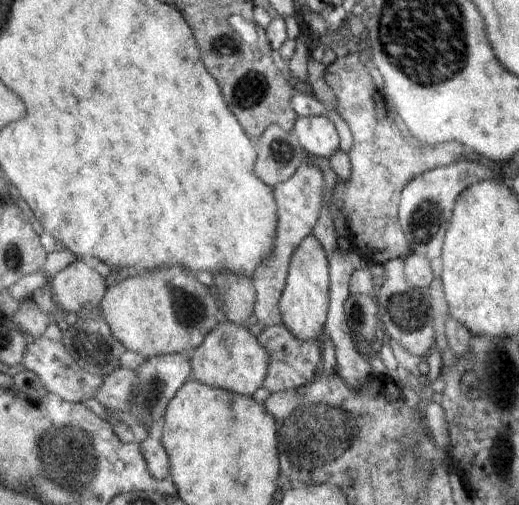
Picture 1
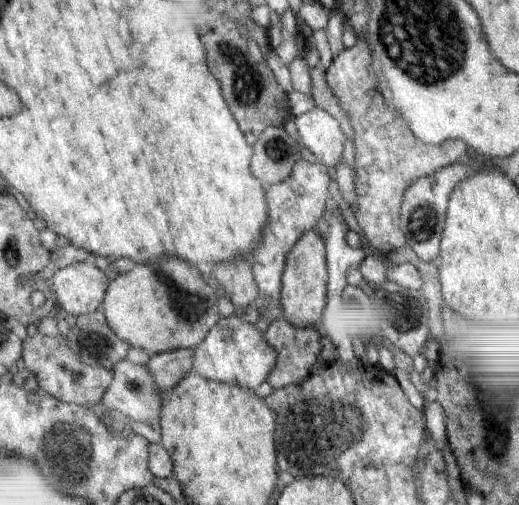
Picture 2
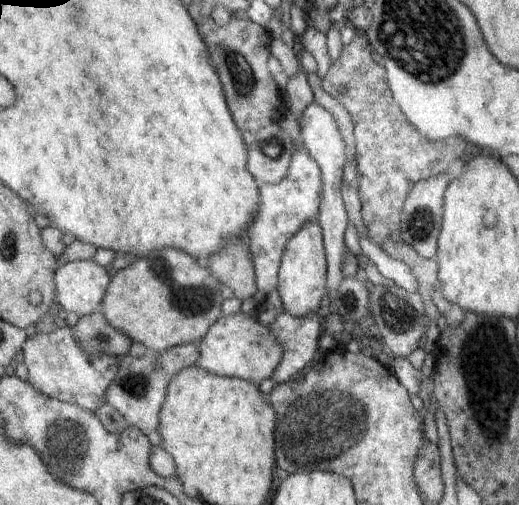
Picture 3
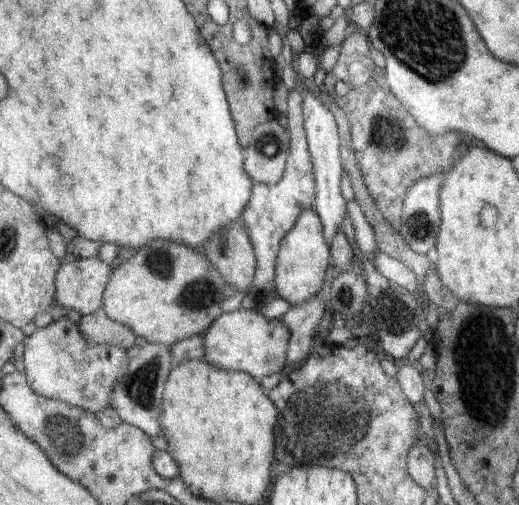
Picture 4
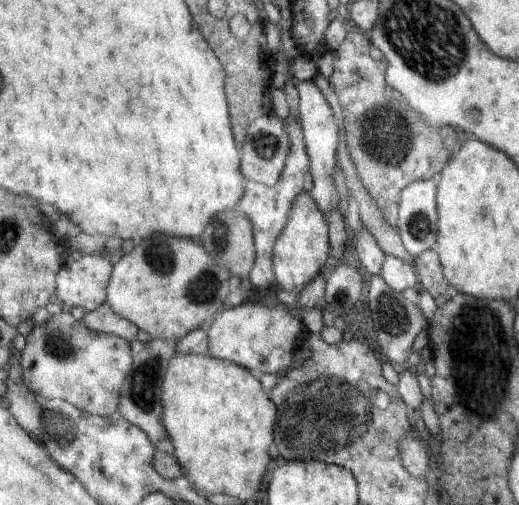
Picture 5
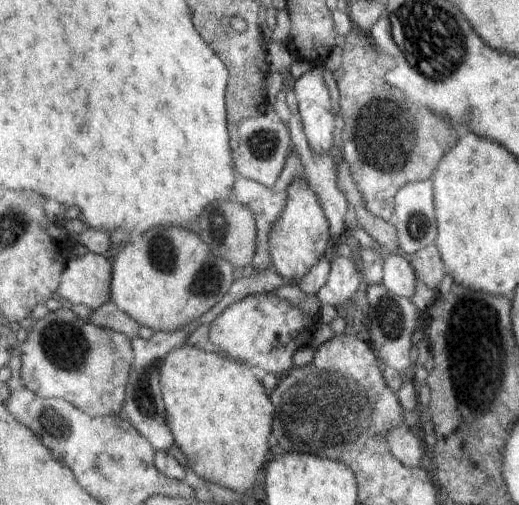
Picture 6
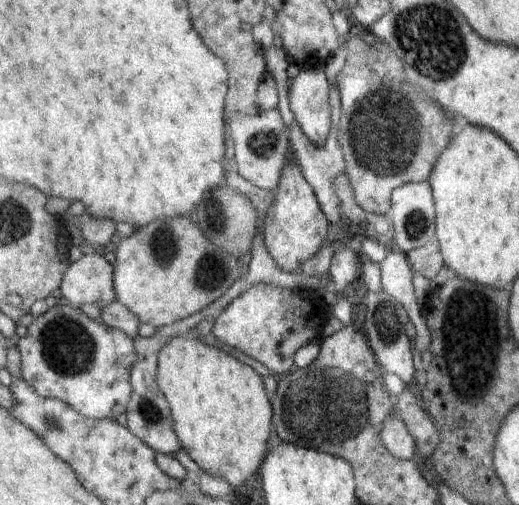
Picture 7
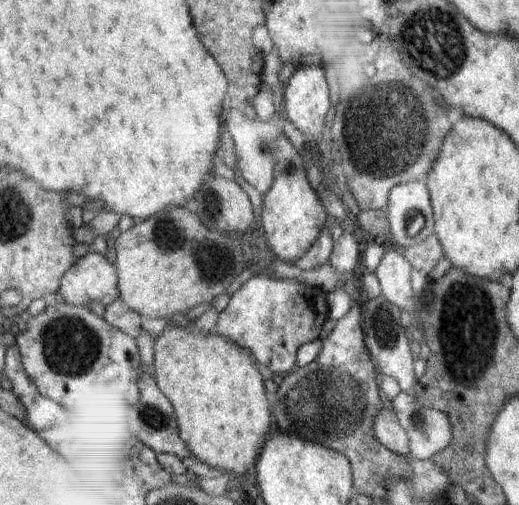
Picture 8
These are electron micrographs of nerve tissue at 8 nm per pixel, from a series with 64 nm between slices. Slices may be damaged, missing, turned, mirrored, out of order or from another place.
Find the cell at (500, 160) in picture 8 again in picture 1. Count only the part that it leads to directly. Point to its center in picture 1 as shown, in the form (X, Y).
(490, 278)

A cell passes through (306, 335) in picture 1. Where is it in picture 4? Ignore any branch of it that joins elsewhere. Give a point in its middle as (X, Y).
(304, 258)

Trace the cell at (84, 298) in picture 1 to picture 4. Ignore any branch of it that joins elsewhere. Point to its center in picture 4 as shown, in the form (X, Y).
(81, 282)

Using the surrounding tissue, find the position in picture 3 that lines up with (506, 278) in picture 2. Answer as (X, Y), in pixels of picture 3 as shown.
(506, 278)

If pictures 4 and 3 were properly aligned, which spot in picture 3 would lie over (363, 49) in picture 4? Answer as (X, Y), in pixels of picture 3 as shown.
(363, 49)

